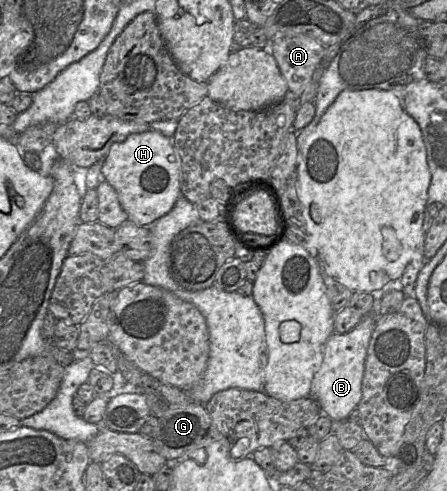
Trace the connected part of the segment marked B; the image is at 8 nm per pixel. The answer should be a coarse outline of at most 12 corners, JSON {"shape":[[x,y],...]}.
{"shape":[[380,317],[333,333],[311,395],[332,421],[361,401],[367,350]]}

